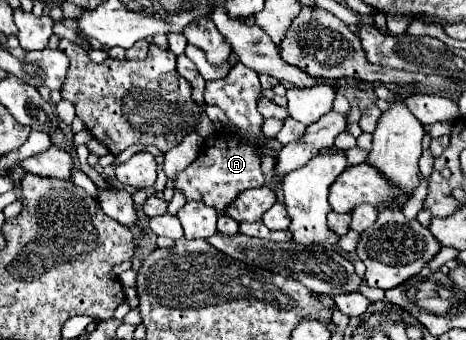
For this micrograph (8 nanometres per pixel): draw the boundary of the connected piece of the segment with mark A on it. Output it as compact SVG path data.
M236 64L226 78L206 82L206 104L220 108L228 116L232 130L222 134L214 144L204 144L198 158L186 170L176 174L174 190L180 190L186 200L204 200L204 204L212 206L218 214L226 214L228 204L232 204L242 190L264 186L260 170L262 156L276 160L278 152L266 146L268 138L262 134L264 118L256 110L261 92L258 74L244 64Z

